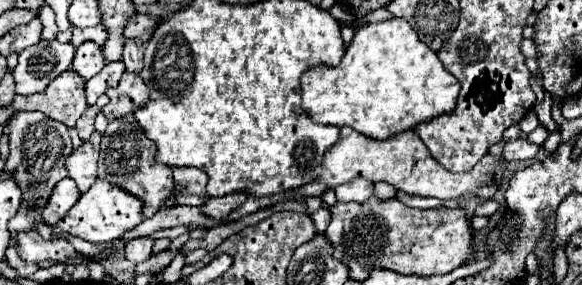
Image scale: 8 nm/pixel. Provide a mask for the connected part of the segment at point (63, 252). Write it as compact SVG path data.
M20 232L18 236L16 250L22 260L26 262L42 262L42 260L52 260L52 262L70 262L78 256L74 246L66 238L52 238L44 240L36 232Z

